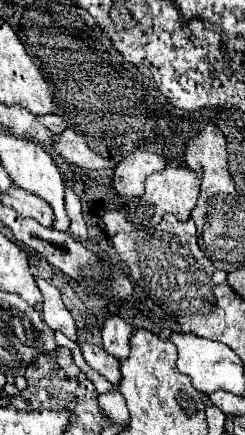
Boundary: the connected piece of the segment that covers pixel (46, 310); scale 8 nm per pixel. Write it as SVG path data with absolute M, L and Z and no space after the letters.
M35 278L37 282L37 288L41 290L43 294L43 304L41 304L41 316L45 320L45 324L51 328L51 330L59 330L63 332L67 338L71 340L77 340L77 326L75 326L75 320L73 316L69 314L69 310L63 306L63 300L61 300L61 294L59 290L49 284L47 280L43 278Z

